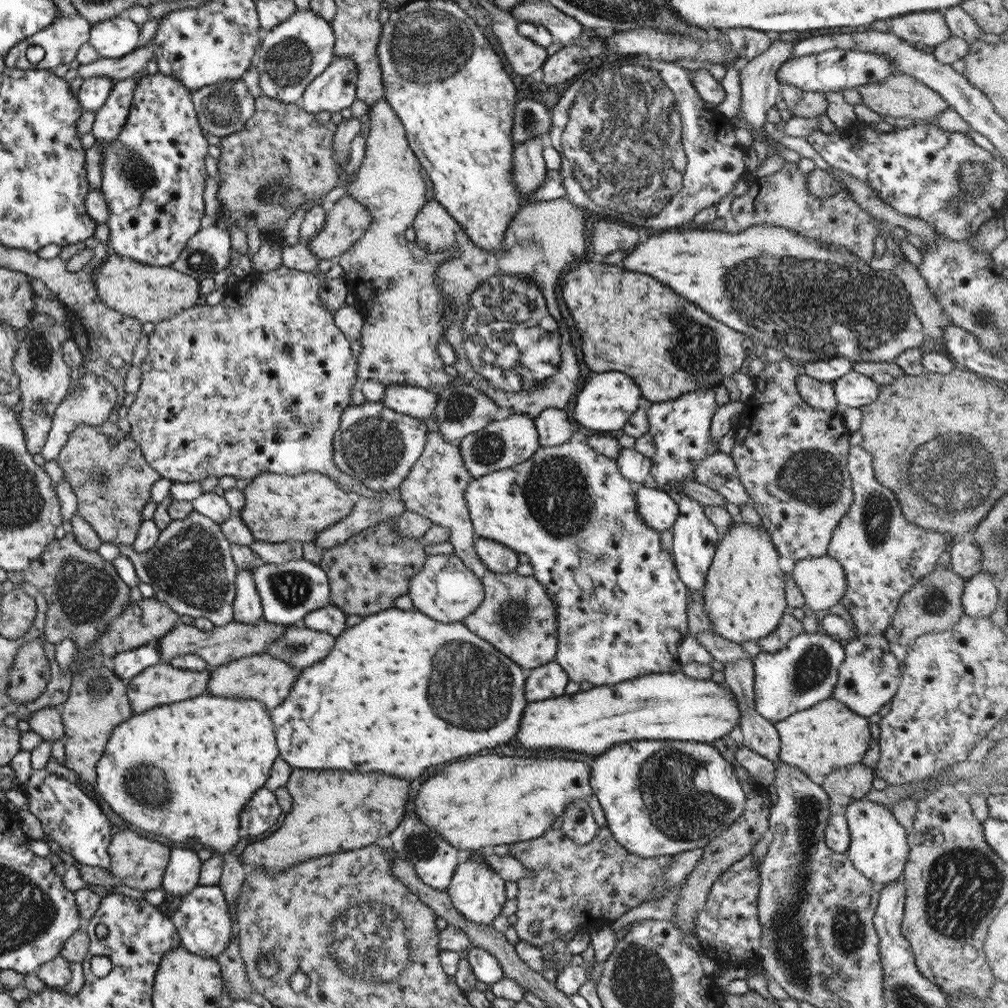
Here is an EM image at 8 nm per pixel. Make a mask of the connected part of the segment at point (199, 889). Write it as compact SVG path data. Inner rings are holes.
M197 885L185 895L166 895L164 898L169 905L169 920L175 926L180 944L185 950L202 958L214 958L227 947L233 930L227 901L218 885Z

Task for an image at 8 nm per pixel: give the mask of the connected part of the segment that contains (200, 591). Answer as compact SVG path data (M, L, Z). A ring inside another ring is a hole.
M192 510L184 519L171 520L145 552L135 552L125 545L117 547L119 555L131 560L138 580L151 586L152 597L167 602L166 606L179 617L190 616L197 622L205 618L213 627L232 621L237 568L229 553L229 543L216 522Z

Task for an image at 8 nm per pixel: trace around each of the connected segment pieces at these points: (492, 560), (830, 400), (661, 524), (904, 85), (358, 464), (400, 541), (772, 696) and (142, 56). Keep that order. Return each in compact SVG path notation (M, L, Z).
M475 537L474 548L481 563L495 573L509 573L518 565L515 550L493 539Z
M799 372L795 386L798 388L801 400L813 409L828 413L839 406L834 398L833 387L829 383L811 379Z
M634 486L635 512L647 528L653 528L660 534L670 529L677 518L677 504L662 490Z
M891 73L881 81L867 83L854 89L861 96L865 108L885 116L905 117L925 122L925 120L935 119L941 111L948 107L947 102L937 92L921 84L915 78L901 73Z
M379 403L349 406L341 414L339 430L332 436L333 463L344 474L377 491L397 489L425 444L427 427L422 419L399 414Z
M389 518L361 530L340 545L324 550L317 565L327 577L328 604L346 615L363 617L393 608L395 598L407 594L409 579L421 570L425 559L421 539L397 534L393 530L393 519Z
M815 631L813 633L801 633L787 641L785 647L774 653L762 651L757 656L751 658L753 663L753 701L755 701L755 711L761 717L777 722L787 718L794 712L805 710L817 702L831 699L833 688L837 680L839 664L843 662L844 652L842 644L834 637L825 633Z
M153 38L149 39L145 45L133 49L129 54L120 58L103 58L79 65L77 76L87 79L93 76L105 76L109 80L120 81L132 77L135 72L144 68L147 61L153 58Z

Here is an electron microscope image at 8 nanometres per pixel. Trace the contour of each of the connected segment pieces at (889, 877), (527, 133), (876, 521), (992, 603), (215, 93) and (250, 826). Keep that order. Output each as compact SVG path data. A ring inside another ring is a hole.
M857 798L845 805L846 826L850 842L846 856L853 868L875 885L891 885L902 878L908 860L906 835L887 805Z
M517 100L513 105L510 140L514 145L534 137L546 138L550 130L550 109L535 100Z
M860 445L849 446L847 469L852 483L853 502L832 529L826 554L837 560L845 573L845 594L839 600L853 619L854 626L863 635L881 635L890 622L899 599L920 578L929 574L936 566L939 554L945 550L949 536L941 531L927 530L905 520L893 492L881 486L874 478L871 454Z
M983 570L966 579L960 598L962 614L970 618L987 618L996 607L996 585L995 578Z
M242 79L221 80L217 84L205 86L191 92L192 107L197 115L197 122L203 132L219 138L242 130L243 124L253 114L255 104Z
M264 786L256 790L238 815L238 824L250 837L267 832L279 818L275 795Z

